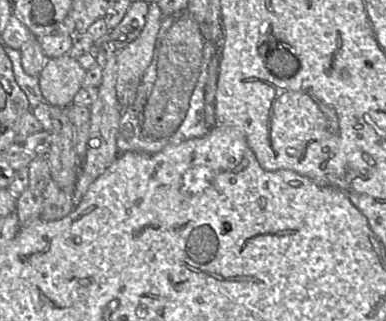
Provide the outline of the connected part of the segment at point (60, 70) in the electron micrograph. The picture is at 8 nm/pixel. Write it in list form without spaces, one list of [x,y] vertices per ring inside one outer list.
[[[69,55],[48,58],[38,76],[45,101],[56,107],[73,103],[75,95],[84,85],[86,72],[77,59]]]

